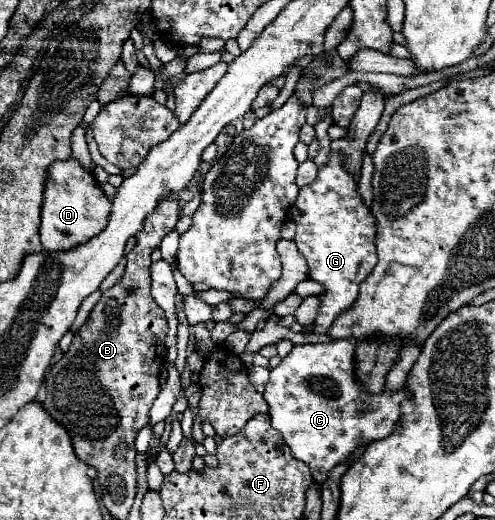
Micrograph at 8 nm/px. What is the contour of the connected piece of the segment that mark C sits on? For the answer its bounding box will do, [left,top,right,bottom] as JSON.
[265,339,405,483]

